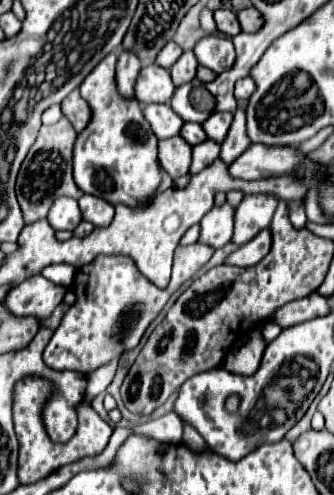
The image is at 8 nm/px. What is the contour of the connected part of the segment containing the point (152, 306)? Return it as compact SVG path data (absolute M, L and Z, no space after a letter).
M200 243L178 247L174 253L172 279L166 289L158 289L136 269L136 265L132 265L132 259L126 257L98 257L92 265L80 267L72 283L76 301L70 305L46 345L44 363L56 371L80 371L88 375L112 359L132 351L172 293L196 275L210 261L212 253L214 249Z

